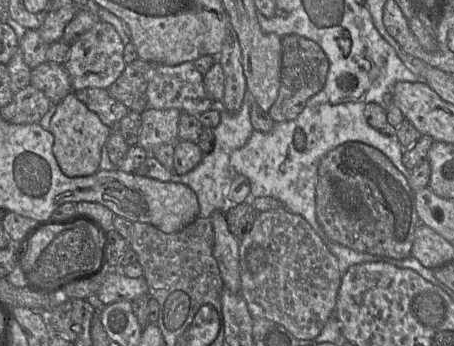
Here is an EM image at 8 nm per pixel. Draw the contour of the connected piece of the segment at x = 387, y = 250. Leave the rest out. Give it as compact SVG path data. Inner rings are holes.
M349 141L325 154L318 166L316 183L316 216L326 236L334 243L356 252L404 259L411 255L415 229L420 221L415 192L407 178L380 150L368 144Z

